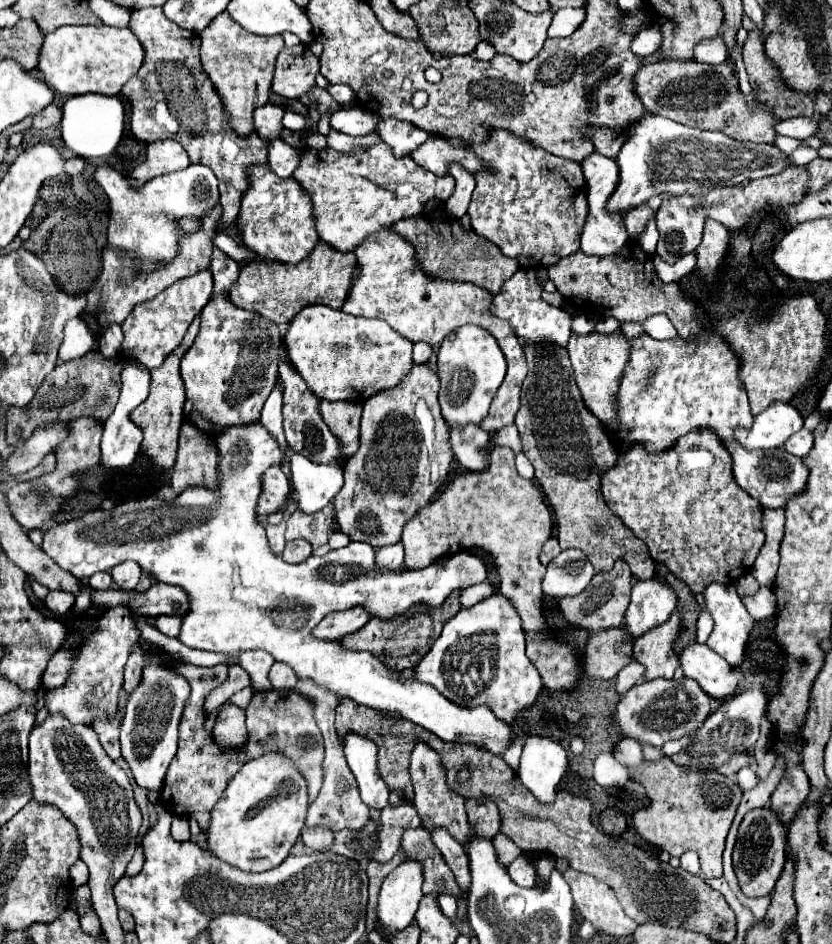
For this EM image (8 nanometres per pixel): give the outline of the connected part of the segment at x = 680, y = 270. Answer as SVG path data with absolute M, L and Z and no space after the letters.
M694 253L686 255L682 261L676 261L674 265L668 265L664 261L658 261L658 257L654 257L654 271L658 279L664 283L678 283L692 269L694 269Z

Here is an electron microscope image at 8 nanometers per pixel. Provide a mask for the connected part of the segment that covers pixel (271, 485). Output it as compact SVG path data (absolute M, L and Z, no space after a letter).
M280 465L270 467L264 477L262 477L262 493L260 493L260 501L256 505L256 513L260 517L266 517L274 511L278 511L290 493L290 483L286 479L286 475L282 473Z

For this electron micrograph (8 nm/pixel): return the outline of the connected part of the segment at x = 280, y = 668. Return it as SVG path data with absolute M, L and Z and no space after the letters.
M274 663L270 673L268 673L268 679L270 679L270 685L278 691L284 691L284 689L294 689L298 677L296 673L286 665L286 663Z

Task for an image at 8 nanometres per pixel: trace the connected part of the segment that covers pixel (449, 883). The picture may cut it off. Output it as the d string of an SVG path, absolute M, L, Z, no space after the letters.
M406 829L402 835L402 849L408 855L408 859L420 861L424 869L424 883L422 891L428 893L448 893L458 895L458 883L454 879L454 873L446 865L442 853L438 853L436 845L430 841L430 831L422 829Z

